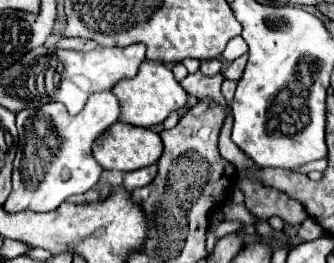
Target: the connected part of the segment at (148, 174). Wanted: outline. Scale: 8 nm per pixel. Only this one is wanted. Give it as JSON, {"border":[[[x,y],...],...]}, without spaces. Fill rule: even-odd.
{"border":[[[147,166],[147,168],[139,168],[139,170],[133,170],[133,172],[125,172],[123,174],[123,188],[127,192],[133,192],[135,188],[143,188],[147,186],[153,178],[155,178],[155,170],[157,166]]]}

